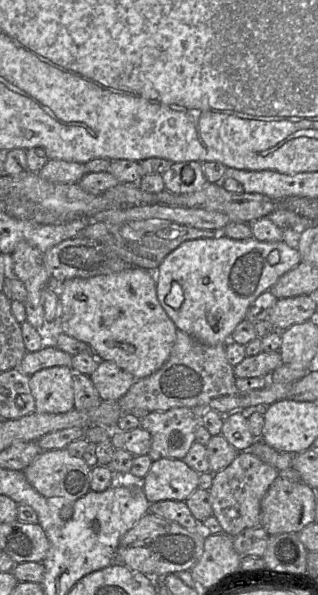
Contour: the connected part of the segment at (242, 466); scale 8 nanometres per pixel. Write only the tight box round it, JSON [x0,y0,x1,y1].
[209,451,279,537]

